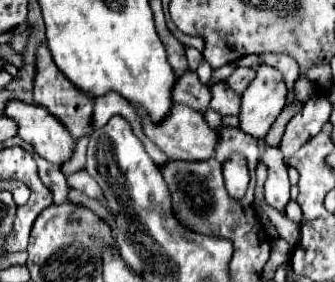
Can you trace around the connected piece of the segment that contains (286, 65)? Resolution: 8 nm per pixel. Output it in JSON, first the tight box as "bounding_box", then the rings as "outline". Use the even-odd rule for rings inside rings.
{"bounding_box":[263,54,299,104],"outline":[[[263,54],[263,62],[273,66],[273,68],[277,68],[283,74],[287,90],[289,90],[287,92],[287,104],[291,104],[295,100],[293,98],[293,84],[299,78],[299,66],[297,66],[297,62],[293,58],[289,58],[289,56],[285,56],[285,54],[279,54],[279,56],[275,56],[275,54]]]}

